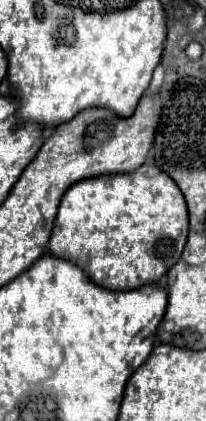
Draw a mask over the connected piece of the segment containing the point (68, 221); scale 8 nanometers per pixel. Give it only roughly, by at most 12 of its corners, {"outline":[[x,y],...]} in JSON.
{"outline":[[157,166],[73,184],[49,240],[97,286],[157,284],[187,204]]}

